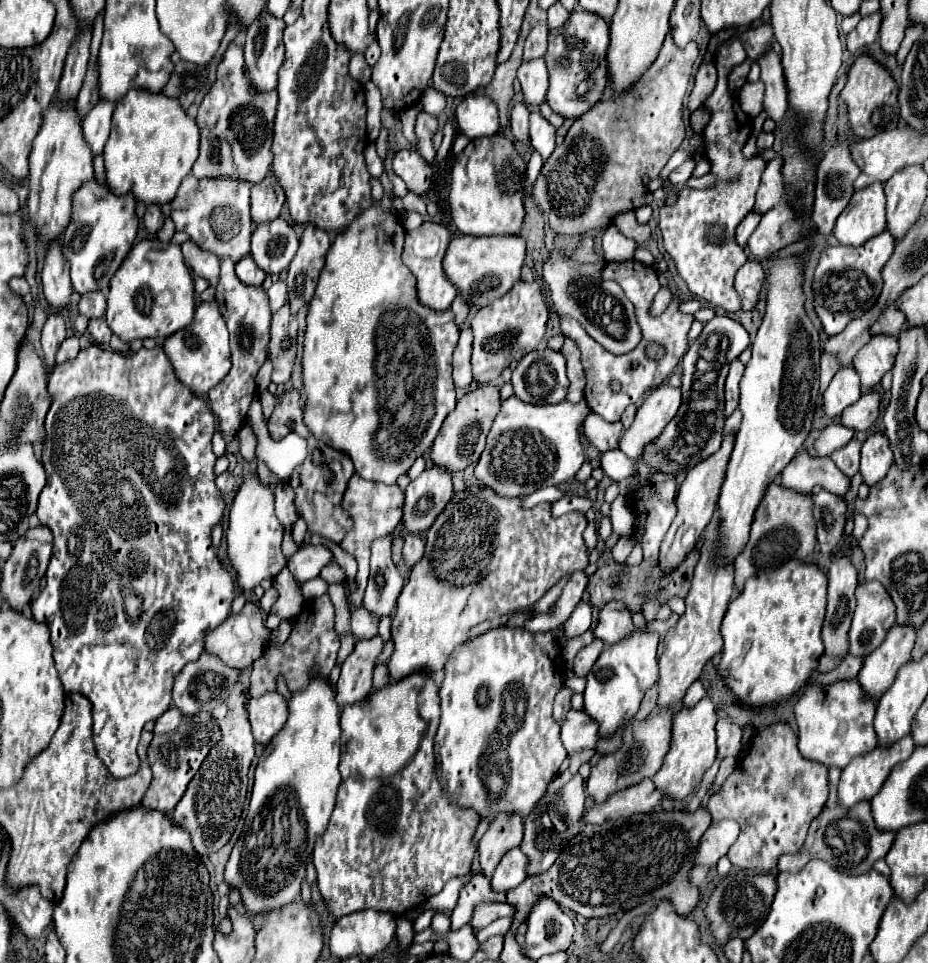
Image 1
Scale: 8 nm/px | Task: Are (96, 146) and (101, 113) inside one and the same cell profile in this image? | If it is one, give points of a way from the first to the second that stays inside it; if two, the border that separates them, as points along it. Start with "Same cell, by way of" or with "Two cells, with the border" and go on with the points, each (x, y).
Same cell, by way of (104, 125)

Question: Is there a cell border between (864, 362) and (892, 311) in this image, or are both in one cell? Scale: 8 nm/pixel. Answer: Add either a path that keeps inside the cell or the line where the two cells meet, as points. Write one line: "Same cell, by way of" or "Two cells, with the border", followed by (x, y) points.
Two cells, with the border (872, 336), (884, 335), (895, 336), (896, 338), (898, 338)

